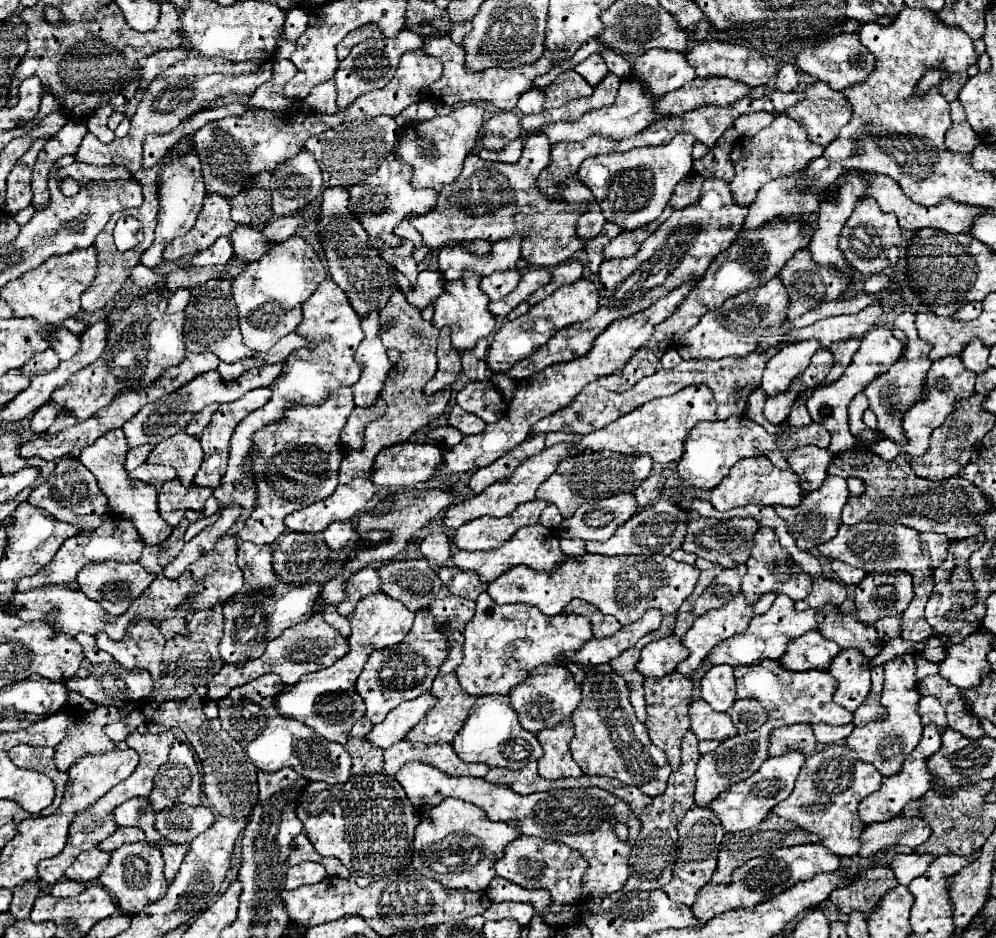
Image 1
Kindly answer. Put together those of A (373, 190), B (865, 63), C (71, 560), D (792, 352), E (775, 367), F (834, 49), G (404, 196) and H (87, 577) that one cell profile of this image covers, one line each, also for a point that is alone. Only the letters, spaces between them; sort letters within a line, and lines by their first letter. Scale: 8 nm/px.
A G
B F
C
D E
H

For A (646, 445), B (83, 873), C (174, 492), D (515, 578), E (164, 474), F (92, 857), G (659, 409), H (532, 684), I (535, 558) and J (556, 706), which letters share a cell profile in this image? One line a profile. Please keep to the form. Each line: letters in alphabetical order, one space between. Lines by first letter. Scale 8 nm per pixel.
A G
B F
C
D
E
H J
I

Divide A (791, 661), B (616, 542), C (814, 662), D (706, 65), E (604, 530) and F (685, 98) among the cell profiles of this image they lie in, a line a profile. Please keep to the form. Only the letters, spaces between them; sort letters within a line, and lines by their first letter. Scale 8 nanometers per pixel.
A C
B
D
E
F

